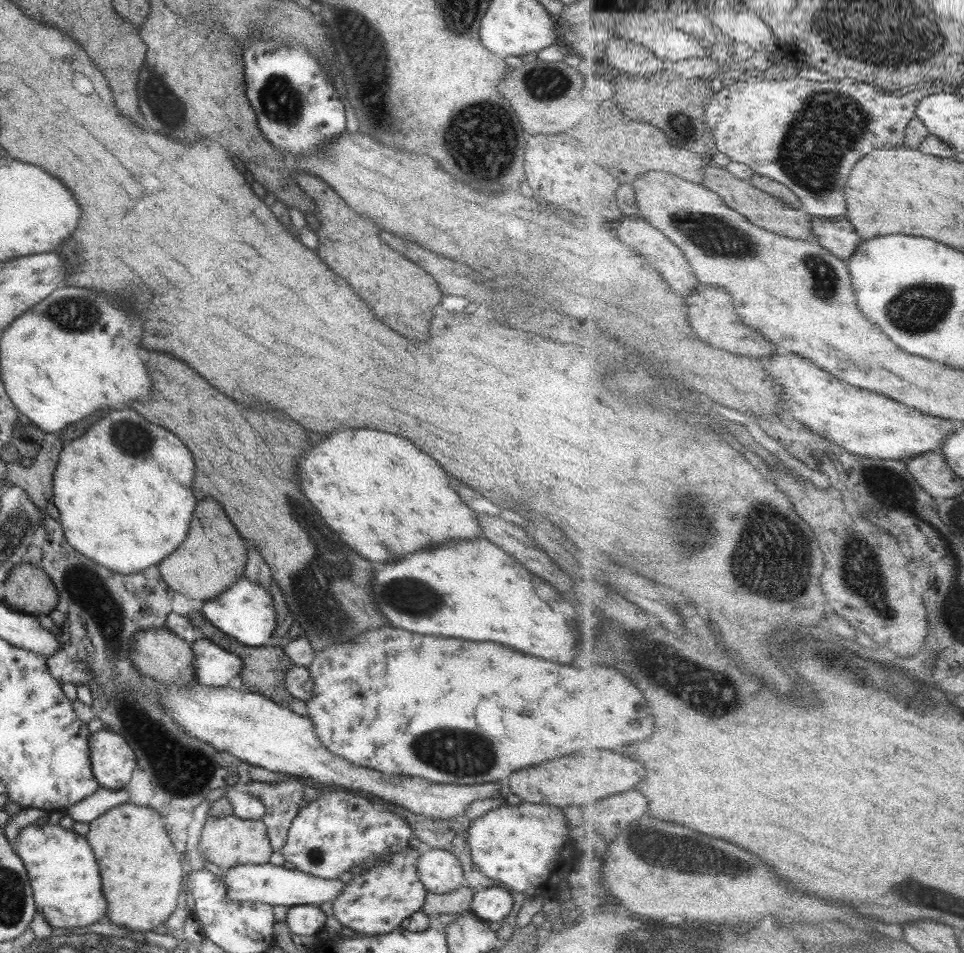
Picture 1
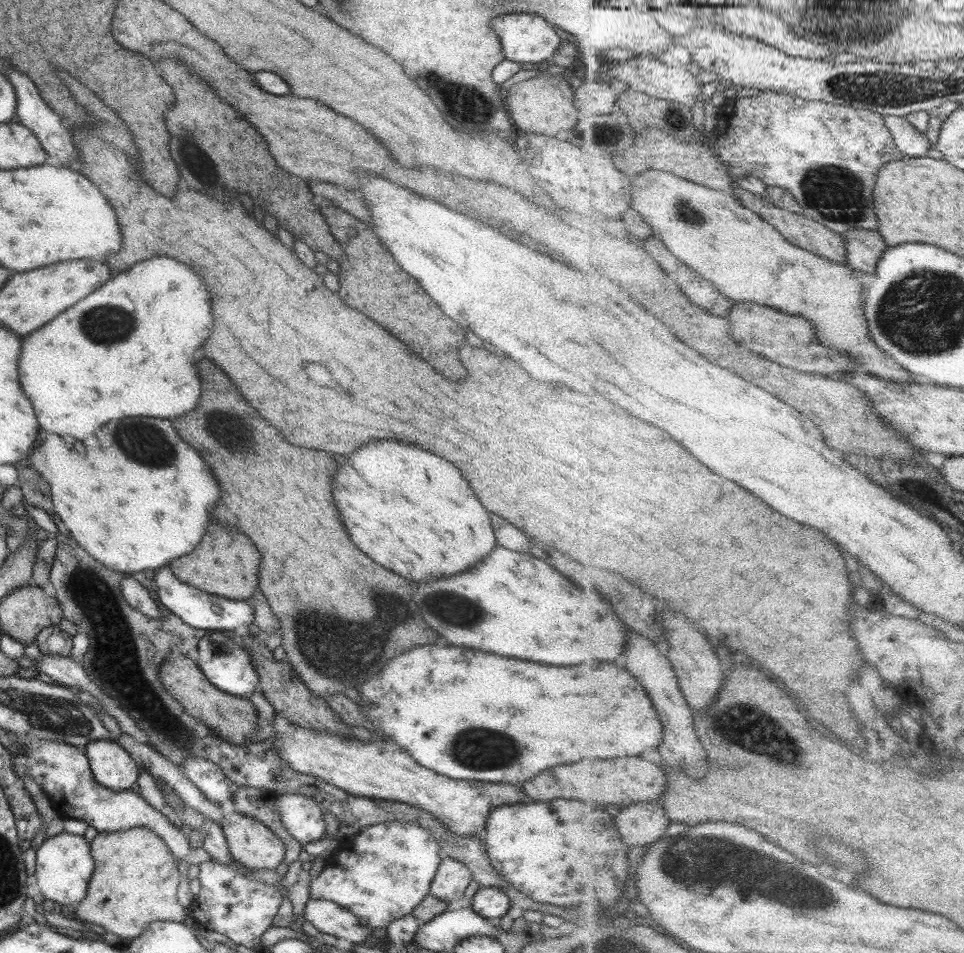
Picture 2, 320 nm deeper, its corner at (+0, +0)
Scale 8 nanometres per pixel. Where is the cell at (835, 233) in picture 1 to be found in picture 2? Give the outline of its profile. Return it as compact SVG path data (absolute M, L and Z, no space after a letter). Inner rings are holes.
M856 228L843 234L848 250L848 262L863 273L875 274L888 242L877 230Z

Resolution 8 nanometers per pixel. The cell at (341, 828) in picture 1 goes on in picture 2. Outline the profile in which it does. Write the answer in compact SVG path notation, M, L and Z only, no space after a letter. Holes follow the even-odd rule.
M276 794L273 801L283 828L301 846L321 839L325 828L323 810L312 798L300 794Z

